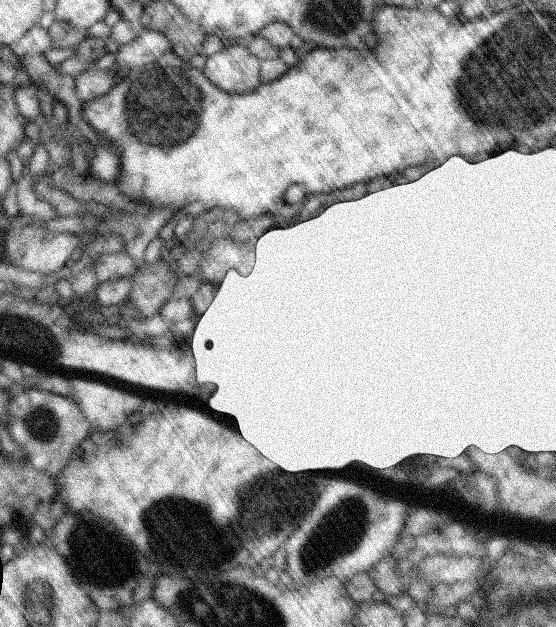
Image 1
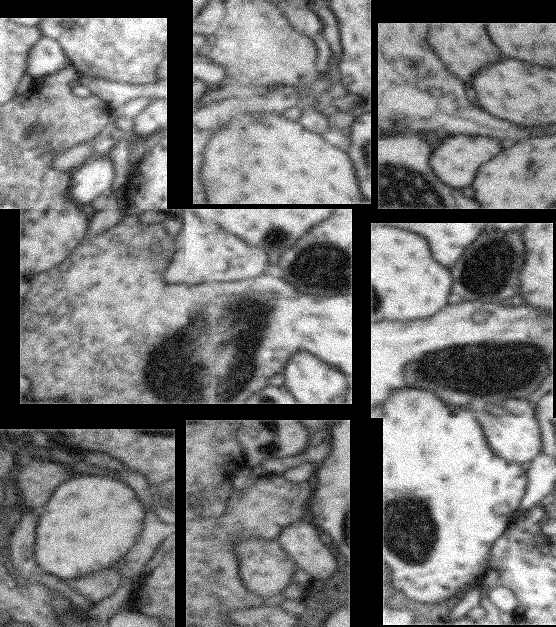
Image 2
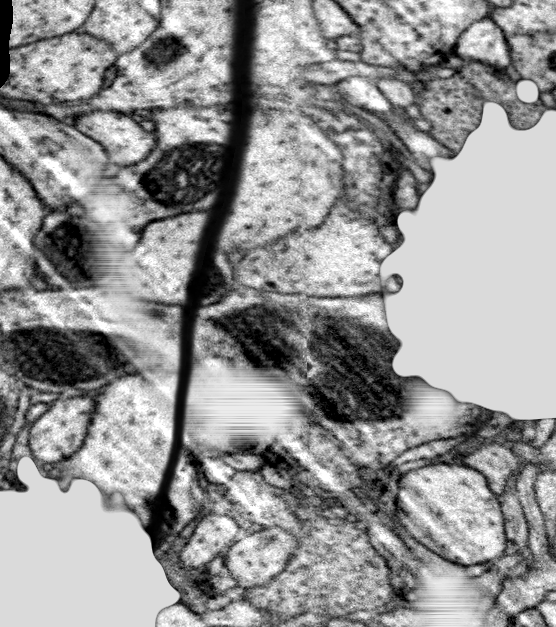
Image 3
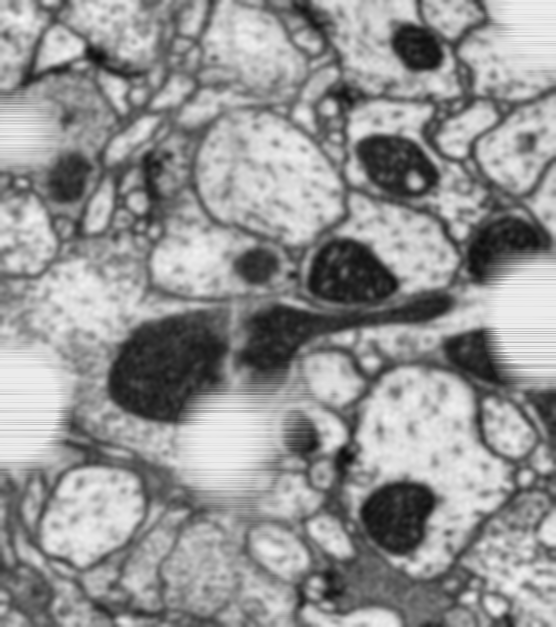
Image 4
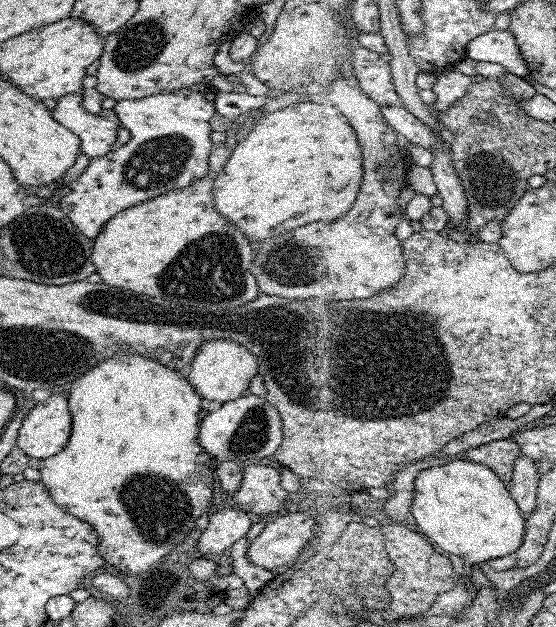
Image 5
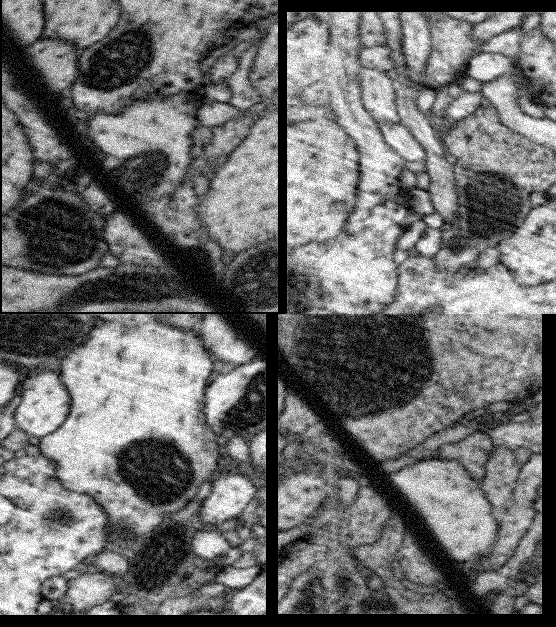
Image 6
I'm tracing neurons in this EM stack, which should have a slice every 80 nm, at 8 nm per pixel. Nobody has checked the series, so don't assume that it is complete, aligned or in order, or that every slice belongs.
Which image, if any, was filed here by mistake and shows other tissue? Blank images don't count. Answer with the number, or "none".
1

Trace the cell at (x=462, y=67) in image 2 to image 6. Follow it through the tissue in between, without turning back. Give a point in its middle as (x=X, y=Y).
(x=77, y=0)

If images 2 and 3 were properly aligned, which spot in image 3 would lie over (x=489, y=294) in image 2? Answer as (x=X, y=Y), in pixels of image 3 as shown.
(x=77, y=283)

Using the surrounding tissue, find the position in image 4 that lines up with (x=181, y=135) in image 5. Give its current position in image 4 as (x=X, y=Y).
(x=374, y=135)

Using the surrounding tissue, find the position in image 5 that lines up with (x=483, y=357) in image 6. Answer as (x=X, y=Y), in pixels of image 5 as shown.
(x=509, y=361)

